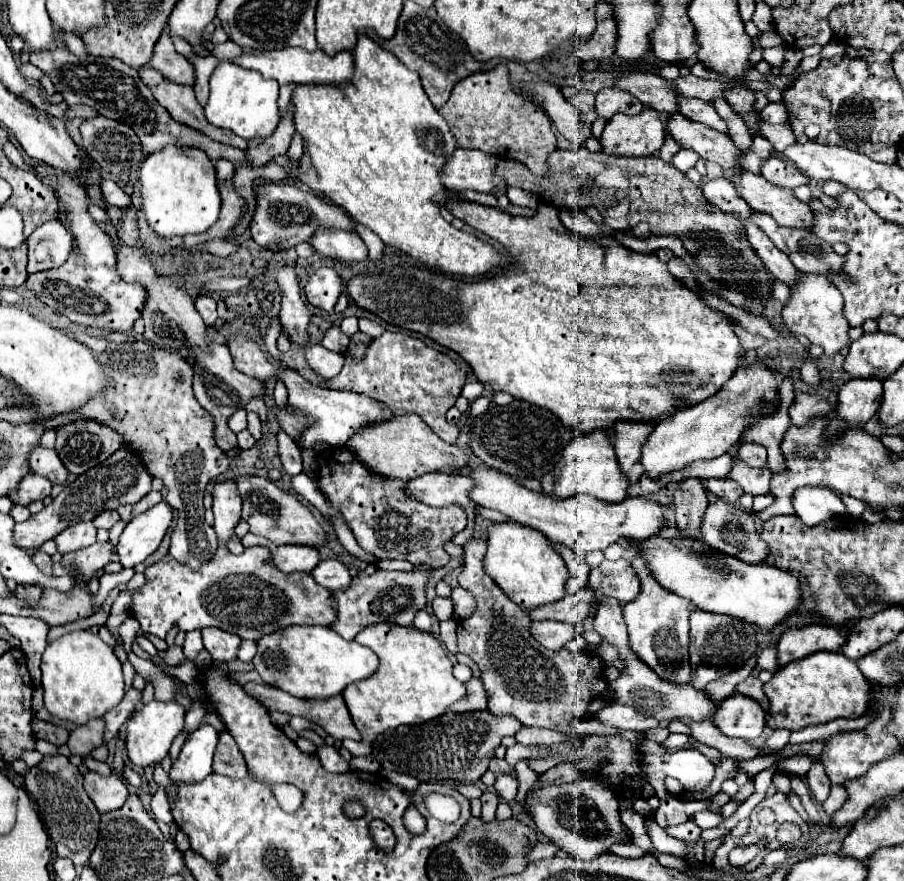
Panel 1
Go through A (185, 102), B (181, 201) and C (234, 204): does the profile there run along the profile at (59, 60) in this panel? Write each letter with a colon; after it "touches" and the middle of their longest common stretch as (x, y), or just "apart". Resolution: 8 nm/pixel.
A: touches (180, 122)
B: touches (183, 146)
C: touches (238, 192)

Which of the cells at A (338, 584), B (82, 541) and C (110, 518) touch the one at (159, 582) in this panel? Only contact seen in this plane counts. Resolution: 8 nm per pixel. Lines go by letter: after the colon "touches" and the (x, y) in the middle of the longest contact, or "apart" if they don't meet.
A: touches (319, 583)
B: apart
C: apart

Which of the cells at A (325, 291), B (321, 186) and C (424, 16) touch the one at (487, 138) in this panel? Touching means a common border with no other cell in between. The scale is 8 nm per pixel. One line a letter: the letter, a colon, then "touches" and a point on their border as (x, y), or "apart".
A: apart
B: touches (449, 127)
C: touches (460, 80)

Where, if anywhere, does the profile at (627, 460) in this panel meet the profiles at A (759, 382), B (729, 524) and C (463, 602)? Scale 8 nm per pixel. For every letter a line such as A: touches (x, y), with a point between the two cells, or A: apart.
A: touches (641, 447)
B: apart
C: apart

